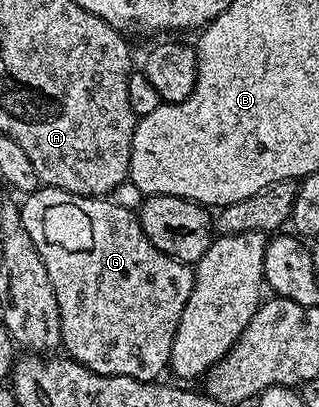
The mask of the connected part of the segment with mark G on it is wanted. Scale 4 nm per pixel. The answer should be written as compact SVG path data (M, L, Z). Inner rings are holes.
M41 185L39 190L27 195L19 203L20 223L22 228L30 234L30 240L34 240L34 248L38 248L38 256L42 256L42 264L46 264L46 272L50 276L50 284L54 288L54 296L58 300L58 312L60 313L60 341L67 357L81 362L86 368L90 368L99 374L117 374L118 376L130 376L140 382L155 382L169 365L168 357L174 344L174 335L178 324L182 320L182 312L186 308L186 300L190 300L194 270L187 262L179 262L177 258L171 258L166 252L154 248L150 240L142 232L139 217L131 209L122 207L113 200L104 196L85 196L83 194L71 194L65 190L59 190L53 186Z

